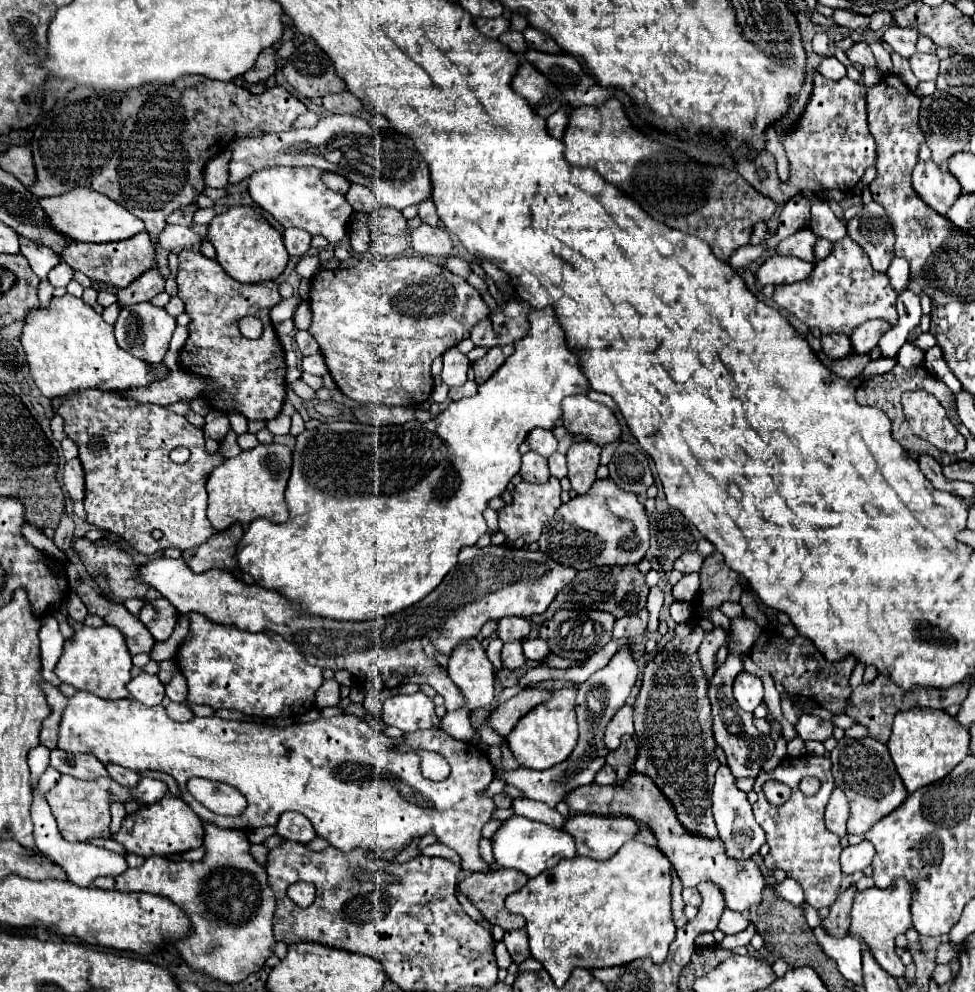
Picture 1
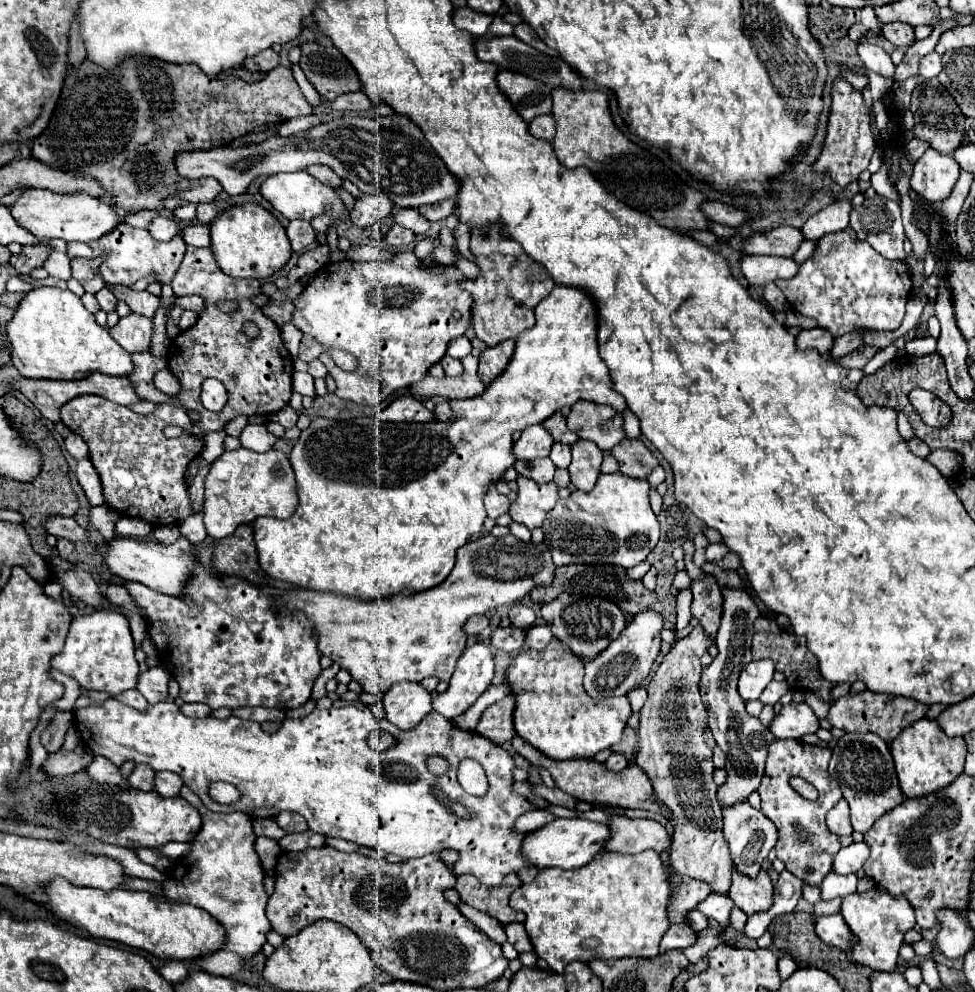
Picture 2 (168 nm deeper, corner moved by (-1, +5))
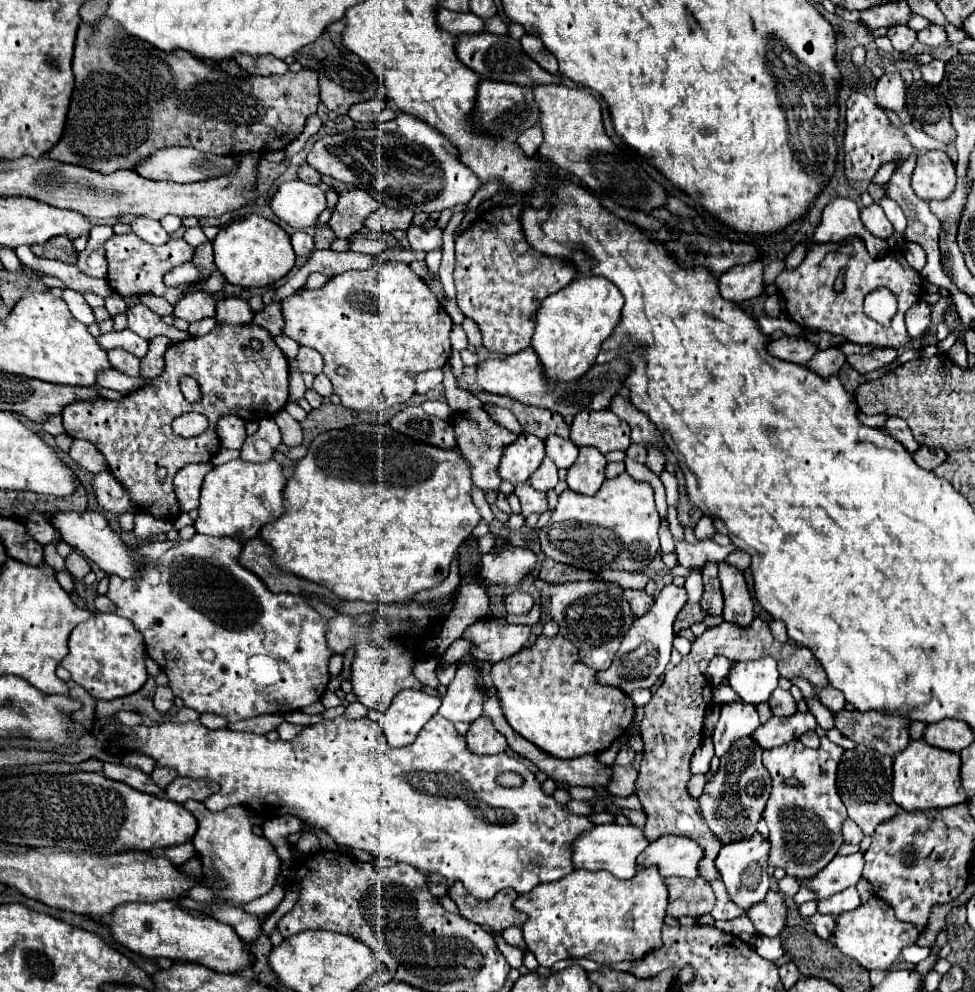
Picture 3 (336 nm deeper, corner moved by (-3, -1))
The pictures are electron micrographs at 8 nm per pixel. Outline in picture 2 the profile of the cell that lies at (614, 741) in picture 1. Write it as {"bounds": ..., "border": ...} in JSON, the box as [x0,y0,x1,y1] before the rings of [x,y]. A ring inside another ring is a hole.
{"bounds":[507,637,631,759],"border":[[[555,637],[541,651],[521,651],[507,667],[507,685],[515,697],[515,731],[551,759],[581,759],[615,747],[631,717],[627,697],[591,699],[583,687],[583,675],[583,661]]]}

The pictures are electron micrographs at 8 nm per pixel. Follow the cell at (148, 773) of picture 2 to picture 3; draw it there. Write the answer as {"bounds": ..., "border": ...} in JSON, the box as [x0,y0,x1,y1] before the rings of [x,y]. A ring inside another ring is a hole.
{"bounds":[151,767,177,789],"border":[[[161,767],[161,769],[155,769],[151,773],[151,777],[153,777],[153,781],[157,781],[157,785],[161,785],[161,789],[165,789],[169,785],[169,781],[173,781],[177,777],[177,771]]]}

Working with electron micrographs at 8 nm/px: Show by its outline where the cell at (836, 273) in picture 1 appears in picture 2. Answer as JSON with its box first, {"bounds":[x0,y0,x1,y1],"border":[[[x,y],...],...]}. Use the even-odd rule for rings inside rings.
{"bounds":[775,227,911,337],"border":[[[847,227],[843,231],[825,235],[823,239],[817,241],[817,247],[813,255],[799,265],[799,271],[791,279],[777,279],[775,285],[783,291],[787,297],[789,305],[805,315],[813,317],[819,327],[827,329],[833,337],[851,333],[855,329],[865,329],[865,331],[895,331],[899,329],[903,317],[905,317],[905,303],[911,293],[911,269],[903,261],[889,261],[883,255],[879,255],[867,241],[859,241],[857,233]]]}

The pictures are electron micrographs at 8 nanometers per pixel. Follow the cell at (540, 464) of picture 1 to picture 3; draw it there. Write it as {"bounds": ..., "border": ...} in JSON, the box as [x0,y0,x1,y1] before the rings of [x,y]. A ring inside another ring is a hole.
{"bounds":[529,457,557,491],"border":[[[545,457],[545,461],[539,465],[539,469],[529,477],[529,483],[537,491],[549,491],[557,485],[557,467],[553,465],[553,461],[549,457]]]}

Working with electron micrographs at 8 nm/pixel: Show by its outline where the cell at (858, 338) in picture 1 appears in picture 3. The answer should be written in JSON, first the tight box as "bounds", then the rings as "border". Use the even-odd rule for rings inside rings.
{"bounds":[807,347,847,375],"border":[[[829,347],[825,351],[817,351],[815,357],[807,363],[811,371],[819,373],[819,375],[833,375],[839,373],[839,369],[845,365],[847,357],[839,347]]]}

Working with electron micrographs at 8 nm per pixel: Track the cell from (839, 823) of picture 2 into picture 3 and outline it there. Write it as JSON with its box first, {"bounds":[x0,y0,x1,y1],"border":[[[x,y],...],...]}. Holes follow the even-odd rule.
{"bounds":[843,819,863,845],"border":[[[845,819],[845,823],[843,823],[843,839],[845,839],[847,843],[859,845],[861,839],[863,839],[863,833],[861,833],[861,829],[857,829],[857,825],[855,825],[853,821]]]}

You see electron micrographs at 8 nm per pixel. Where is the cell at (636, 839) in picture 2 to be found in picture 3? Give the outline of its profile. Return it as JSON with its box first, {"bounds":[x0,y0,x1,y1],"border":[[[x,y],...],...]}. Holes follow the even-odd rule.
{"bounds":[637,835,703,877],"border":[[[665,835],[657,841],[651,841],[637,857],[637,865],[657,865],[663,877],[697,877],[697,863],[703,857],[703,849],[689,837]]]}

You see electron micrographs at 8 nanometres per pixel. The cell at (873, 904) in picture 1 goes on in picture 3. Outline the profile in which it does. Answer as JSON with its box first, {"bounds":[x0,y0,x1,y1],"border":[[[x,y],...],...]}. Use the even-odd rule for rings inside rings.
{"bounds":[833,895,919,971],"border":[[[873,895],[867,903],[859,905],[853,911],[845,911],[837,917],[833,943],[839,947],[841,953],[857,959],[859,965],[865,967],[867,971],[873,971],[873,969],[887,971],[901,955],[901,949],[907,945],[913,945],[917,937],[919,937],[919,931],[915,925],[899,921],[893,913],[893,907]]]}

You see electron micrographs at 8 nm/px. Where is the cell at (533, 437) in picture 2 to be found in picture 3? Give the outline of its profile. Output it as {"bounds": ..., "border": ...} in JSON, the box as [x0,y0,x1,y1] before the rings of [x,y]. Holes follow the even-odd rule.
{"bounds":[499,433,545,485],"border":[[[529,433],[519,435],[513,445],[509,445],[501,457],[499,477],[511,481],[513,485],[523,483],[545,459],[545,441]]]}

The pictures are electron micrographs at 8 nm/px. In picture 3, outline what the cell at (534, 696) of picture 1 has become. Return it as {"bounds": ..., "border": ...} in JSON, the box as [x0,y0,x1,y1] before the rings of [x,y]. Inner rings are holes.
{"bounds":[467,715,509,755],"border":[[[483,715],[471,723],[471,729],[467,733],[467,747],[473,753],[495,755],[505,751],[509,745],[507,739],[493,727],[493,721],[489,721],[489,717]]]}

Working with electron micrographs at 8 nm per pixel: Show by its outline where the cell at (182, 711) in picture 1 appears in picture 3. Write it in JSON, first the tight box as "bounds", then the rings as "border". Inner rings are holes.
{"bounds":[199,713,227,729],"border":[[[203,713],[203,715],[199,717],[199,721],[201,721],[205,727],[209,727],[209,729],[221,729],[221,727],[227,725],[227,719],[223,719],[223,717],[219,717],[219,715],[213,715],[213,713]]]}

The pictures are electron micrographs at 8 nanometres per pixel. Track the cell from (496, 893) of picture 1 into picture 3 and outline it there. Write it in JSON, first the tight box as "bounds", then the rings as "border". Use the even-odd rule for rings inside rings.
{"bounds":[449,883,525,931],"border":[[[453,883],[449,887],[449,897],[457,903],[459,913],[465,919],[483,927],[491,927],[491,931],[505,931],[507,927],[521,927],[525,923],[525,913],[513,909],[515,897],[509,891],[501,891],[497,897],[481,901],[469,895],[461,883]]]}

